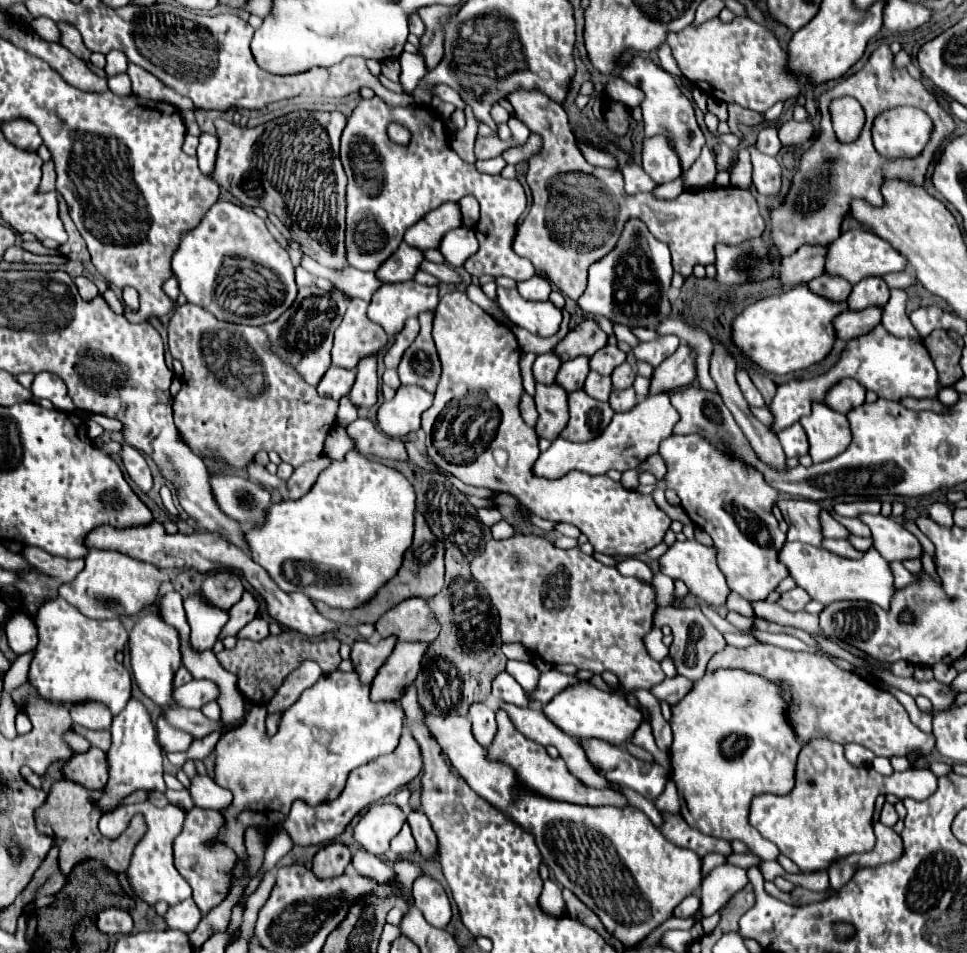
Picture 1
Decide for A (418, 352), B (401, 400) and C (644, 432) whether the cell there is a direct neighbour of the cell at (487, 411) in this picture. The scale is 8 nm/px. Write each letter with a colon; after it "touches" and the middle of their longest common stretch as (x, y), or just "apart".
A: touches (436, 352)
B: touches (424, 411)
C: touches (561, 476)

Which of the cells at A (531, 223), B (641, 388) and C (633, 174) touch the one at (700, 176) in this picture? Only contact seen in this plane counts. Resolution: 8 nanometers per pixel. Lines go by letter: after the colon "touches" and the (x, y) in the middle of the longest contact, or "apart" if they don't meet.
A: touches (698, 188)
B: apart
C: apart

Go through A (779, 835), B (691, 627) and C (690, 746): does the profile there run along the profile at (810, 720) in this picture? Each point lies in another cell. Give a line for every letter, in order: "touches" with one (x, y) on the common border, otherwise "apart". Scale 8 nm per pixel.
A: touches (826, 738)
B: touches (718, 651)
C: touches (783, 693)

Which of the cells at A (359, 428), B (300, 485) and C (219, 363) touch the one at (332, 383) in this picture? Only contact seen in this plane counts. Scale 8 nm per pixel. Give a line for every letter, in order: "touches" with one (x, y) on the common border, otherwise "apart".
A: apart
B: apart
C: touches (324, 396)

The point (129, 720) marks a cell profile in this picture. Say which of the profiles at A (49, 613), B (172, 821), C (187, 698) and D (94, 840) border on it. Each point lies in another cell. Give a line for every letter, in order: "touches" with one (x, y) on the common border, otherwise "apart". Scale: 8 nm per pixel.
A: touches (123, 708)
B: touches (111, 810)
C: apart
D: touches (95, 804)

